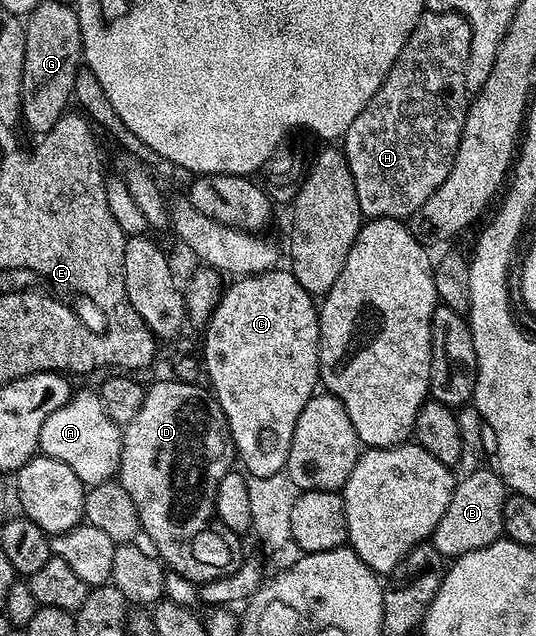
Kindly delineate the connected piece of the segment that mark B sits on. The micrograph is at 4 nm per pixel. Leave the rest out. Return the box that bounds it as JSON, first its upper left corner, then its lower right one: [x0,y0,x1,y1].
[431,469,506,559]

